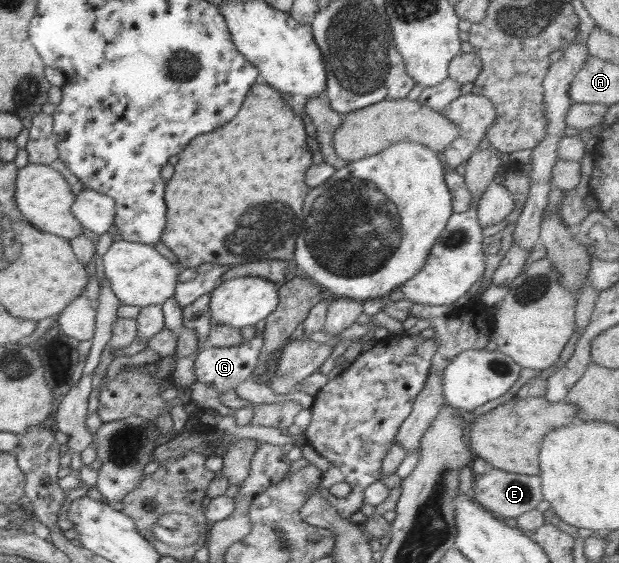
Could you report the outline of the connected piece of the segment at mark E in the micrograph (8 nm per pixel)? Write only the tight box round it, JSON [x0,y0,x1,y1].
[471,468,544,518]

